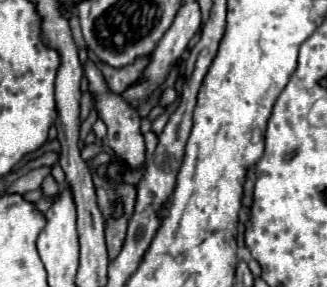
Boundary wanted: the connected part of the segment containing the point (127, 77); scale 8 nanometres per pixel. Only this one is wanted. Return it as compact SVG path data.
M139 56L139 58L135 58L133 64L123 66L123 68L111 68L107 64L99 64L99 68L103 70L103 74L105 74L107 84L111 86L111 90L115 90L119 94L127 86L131 86L143 74L143 70L147 68L149 60L151 60L151 56Z

